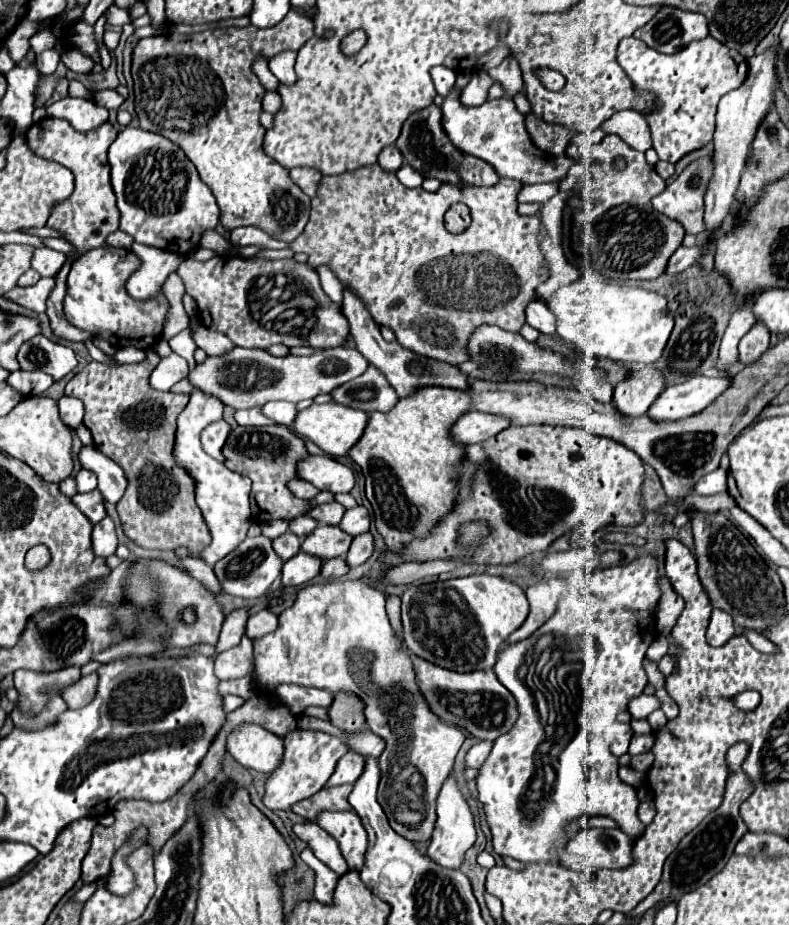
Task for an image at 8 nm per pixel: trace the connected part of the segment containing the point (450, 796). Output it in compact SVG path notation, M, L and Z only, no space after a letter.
M448 776L448 780L444 782L442 790L440 790L440 796L438 796L438 822L436 822L436 828L434 828L434 834L432 834L432 840L430 840L430 846L426 850L426 856L444 866L444 868L452 868L452 870L458 870L464 862L464 854L466 850L474 844L476 840L476 830L474 830L474 816L464 800L464 796L460 794L458 786L456 786L456 780L452 776Z

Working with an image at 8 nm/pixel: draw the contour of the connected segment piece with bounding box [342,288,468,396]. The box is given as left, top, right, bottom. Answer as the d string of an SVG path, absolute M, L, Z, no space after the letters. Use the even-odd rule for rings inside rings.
M348 288L344 290L344 306L342 306L344 316L350 322L350 336L354 338L356 350L372 364L376 366L386 380L390 382L390 386L398 392L398 396L406 396L410 390L420 388L420 386L448 386L448 388L458 388L458 390L468 390L468 378L452 364L446 362L438 362L420 354L414 354L406 348L402 348L398 342L386 342L380 334L378 324L372 320L370 312L366 310L366 306L360 302L360 298L356 298Z

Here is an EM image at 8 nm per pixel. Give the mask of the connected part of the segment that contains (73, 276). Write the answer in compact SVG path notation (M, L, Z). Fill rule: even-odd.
M108 244L94 248L92 252L86 252L72 264L72 270L68 274L66 282L66 298L64 298L64 316L72 326L92 332L94 338L108 340L114 348L124 346L136 346L136 348L152 348L160 334L164 316L168 310L168 300L164 294L160 294L154 300L148 302L136 302L132 300L124 284L128 276L140 266L138 256L128 248L112 248Z

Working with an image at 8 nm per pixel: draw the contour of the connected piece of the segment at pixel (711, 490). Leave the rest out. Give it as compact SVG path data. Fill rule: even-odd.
M716 468L714 472L708 472L692 486L692 494L700 494L700 496L714 496L722 490L726 490L726 470L724 468Z

